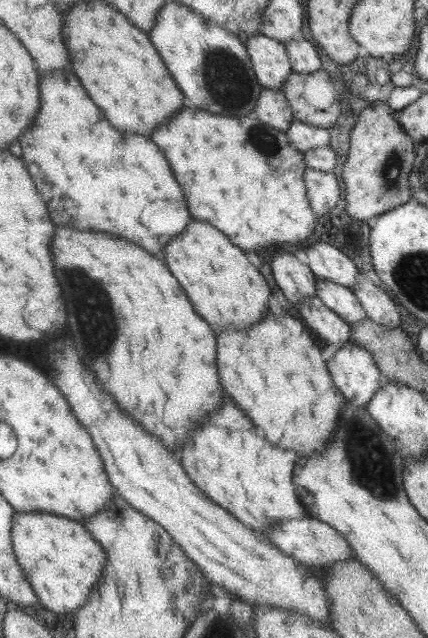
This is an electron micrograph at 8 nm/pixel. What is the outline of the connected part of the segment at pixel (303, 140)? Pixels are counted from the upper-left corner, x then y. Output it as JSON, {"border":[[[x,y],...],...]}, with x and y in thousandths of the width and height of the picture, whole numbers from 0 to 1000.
{"border":[[[687,183],[678,187],[666,210],[673,216],[673,224],[703,240],[769,227],[764,202],[729,199],[729,196],[706,193],[706,190],[696,190]]]}

